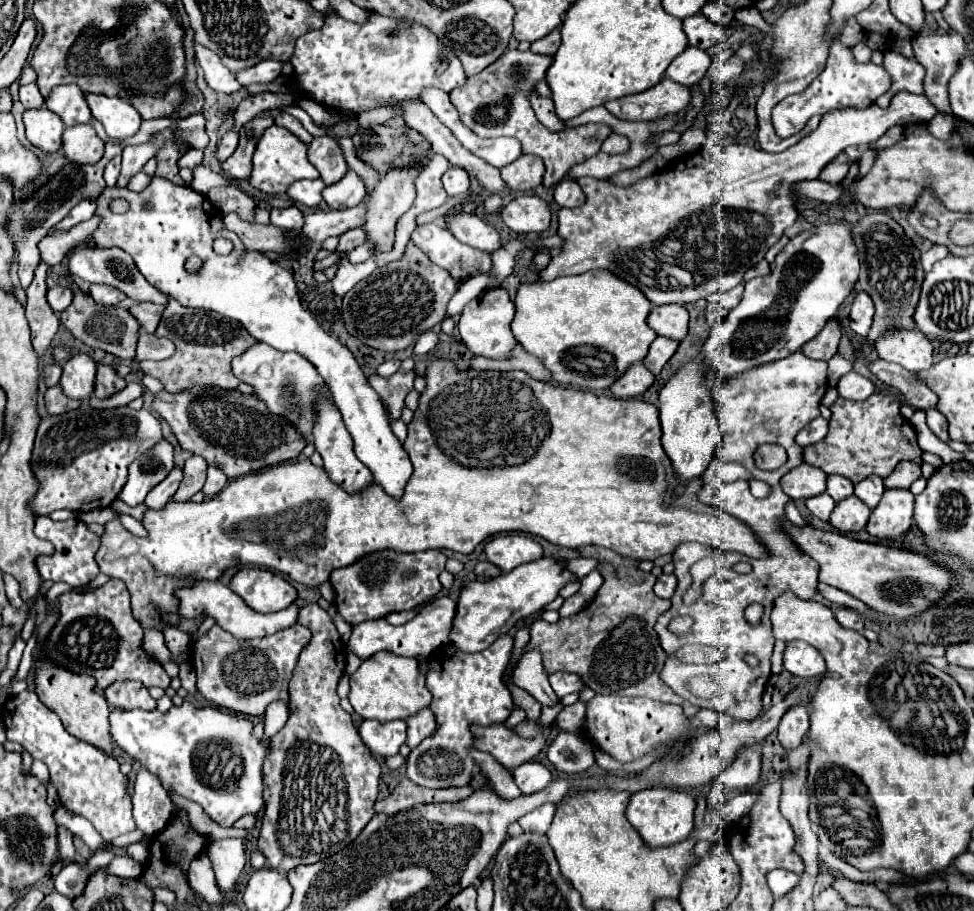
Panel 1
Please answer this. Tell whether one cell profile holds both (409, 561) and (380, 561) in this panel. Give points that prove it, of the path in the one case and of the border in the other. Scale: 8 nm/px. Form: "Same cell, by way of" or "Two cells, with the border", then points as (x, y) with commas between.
Same cell, by way of (395, 564)

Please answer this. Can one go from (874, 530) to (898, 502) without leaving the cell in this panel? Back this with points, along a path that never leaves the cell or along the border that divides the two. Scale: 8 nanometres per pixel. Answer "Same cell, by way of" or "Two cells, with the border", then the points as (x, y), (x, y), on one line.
Same cell, by way of (887, 530)

